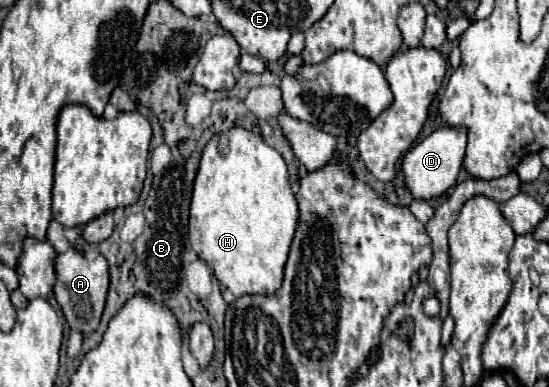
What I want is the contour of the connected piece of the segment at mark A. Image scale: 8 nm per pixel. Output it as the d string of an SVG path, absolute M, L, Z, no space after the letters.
M69 246L67 252L61 252L55 256L53 266L55 266L55 274L57 274L57 284L53 288L53 294L67 318L69 326L83 334L93 332L99 326L99 318L101 318L101 312L105 306L105 296L107 296L107 288L109 288L107 262L85 260L81 252L77 252L73 246Z

